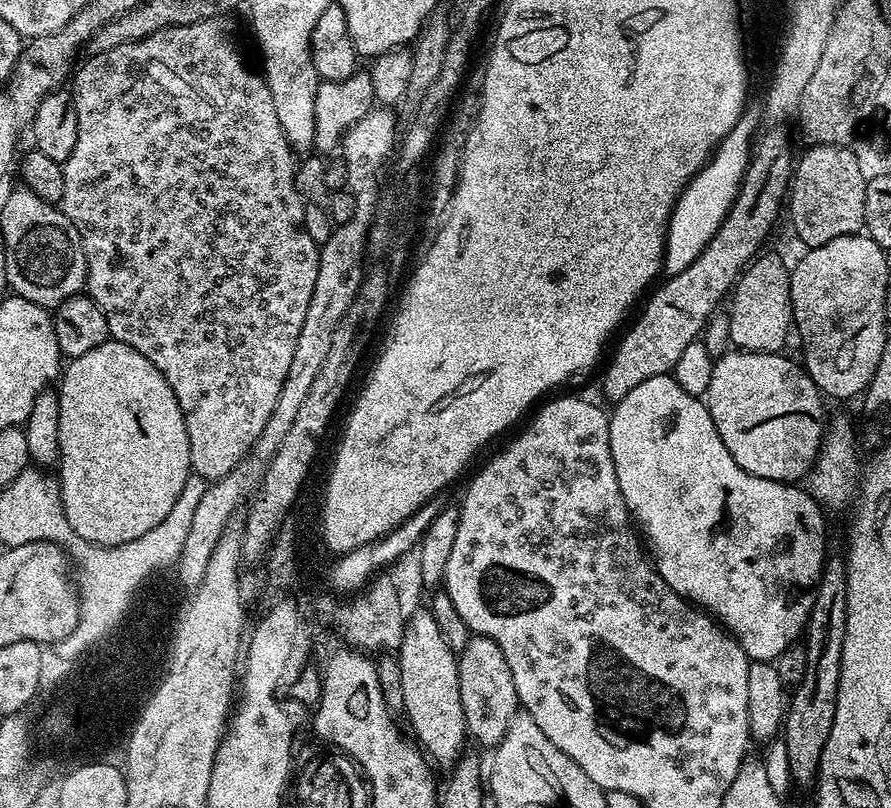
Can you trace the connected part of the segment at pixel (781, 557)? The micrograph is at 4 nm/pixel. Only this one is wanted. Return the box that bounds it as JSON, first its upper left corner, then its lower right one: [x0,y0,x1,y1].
[608,374,828,662]

